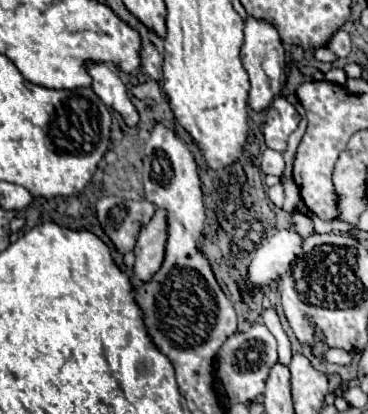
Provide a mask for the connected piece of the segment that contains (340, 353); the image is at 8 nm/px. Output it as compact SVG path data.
M328 349L326 351L326 361L328 363L338 363L338 365L348 365L352 361L352 355L344 349Z

